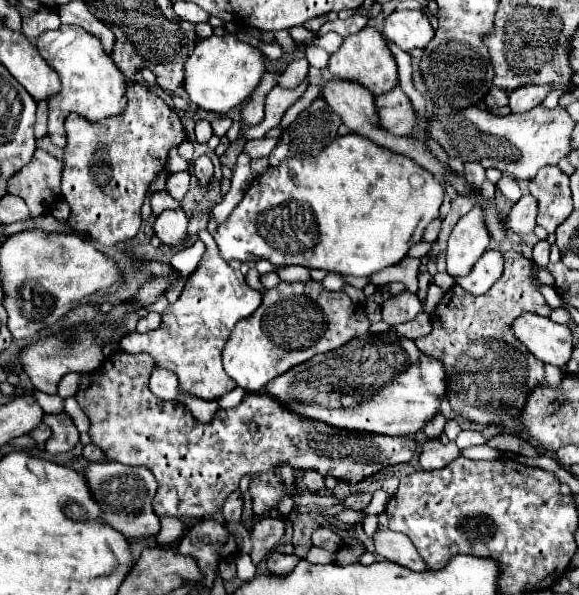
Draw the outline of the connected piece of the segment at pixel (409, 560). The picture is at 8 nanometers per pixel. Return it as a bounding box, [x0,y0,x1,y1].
[373,530,427,572]

